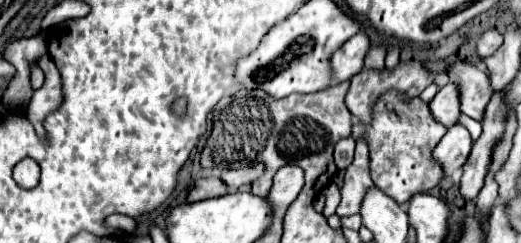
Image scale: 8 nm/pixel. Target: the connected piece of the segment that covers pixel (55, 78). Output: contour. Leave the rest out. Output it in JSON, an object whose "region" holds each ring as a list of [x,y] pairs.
{"region":[[[48,55],[40,57],[36,63],[44,71],[46,79],[44,79],[44,85],[38,91],[34,91],[26,113],[38,133],[38,129],[42,129],[44,117],[48,113],[52,113],[54,109],[58,109],[58,105],[62,103],[62,79],[60,79],[60,73],[58,73],[54,61]]]}

